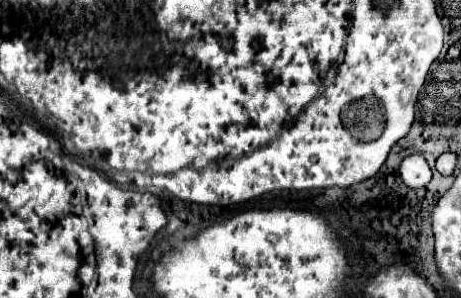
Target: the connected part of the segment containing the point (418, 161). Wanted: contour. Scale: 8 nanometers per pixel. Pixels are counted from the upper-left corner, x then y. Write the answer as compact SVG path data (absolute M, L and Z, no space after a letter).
M414 154L402 160L400 164L400 176L408 188L426 188L432 180L432 170L424 156Z

